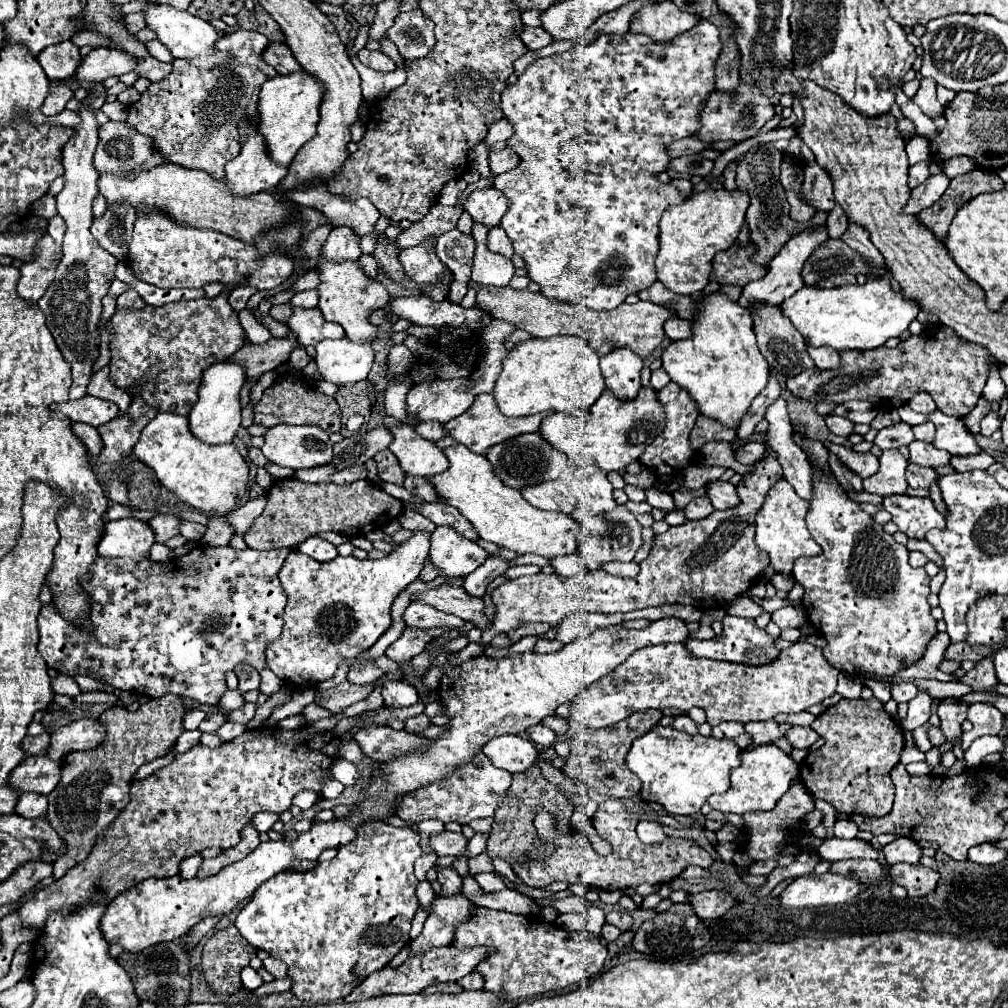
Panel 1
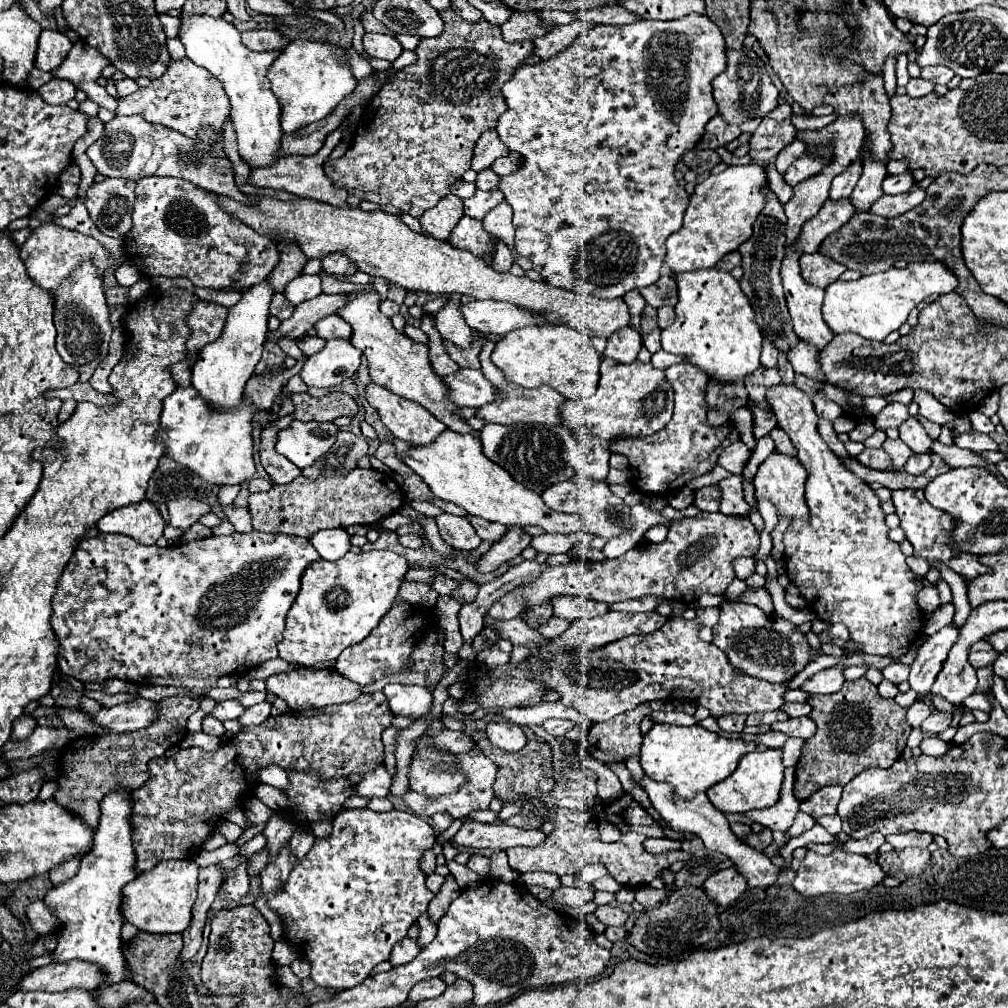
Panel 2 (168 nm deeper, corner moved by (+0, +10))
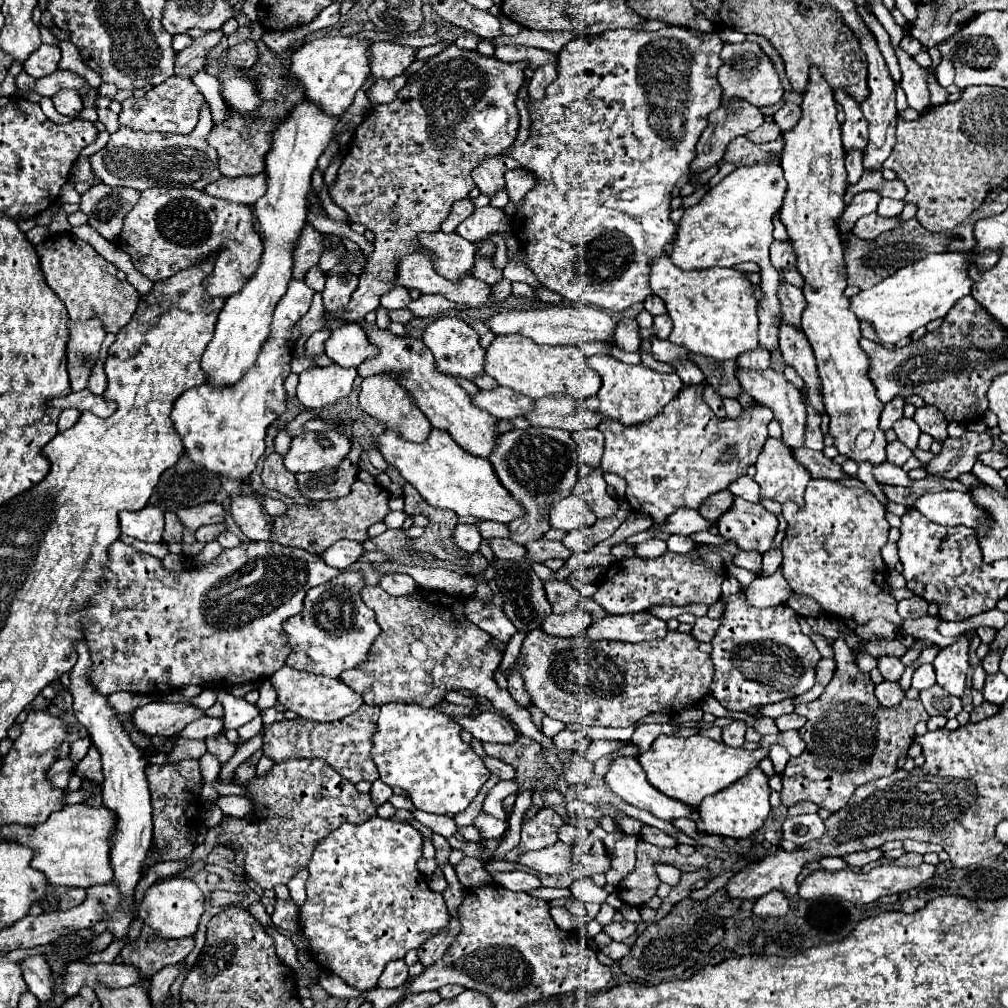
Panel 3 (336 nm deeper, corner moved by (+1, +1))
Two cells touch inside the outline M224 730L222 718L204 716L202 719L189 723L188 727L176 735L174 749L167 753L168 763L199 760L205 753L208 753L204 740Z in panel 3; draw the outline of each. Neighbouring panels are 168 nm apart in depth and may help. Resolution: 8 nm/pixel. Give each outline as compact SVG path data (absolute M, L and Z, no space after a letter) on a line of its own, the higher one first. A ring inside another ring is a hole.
M204 716L202 719L189 723L188 727L185 727L185 729L176 735L176 738L205 740L220 734L224 730L224 721L222 718Z
M176 738L174 749L167 753L168 763L179 763L185 760L199 760L208 753L204 740Z

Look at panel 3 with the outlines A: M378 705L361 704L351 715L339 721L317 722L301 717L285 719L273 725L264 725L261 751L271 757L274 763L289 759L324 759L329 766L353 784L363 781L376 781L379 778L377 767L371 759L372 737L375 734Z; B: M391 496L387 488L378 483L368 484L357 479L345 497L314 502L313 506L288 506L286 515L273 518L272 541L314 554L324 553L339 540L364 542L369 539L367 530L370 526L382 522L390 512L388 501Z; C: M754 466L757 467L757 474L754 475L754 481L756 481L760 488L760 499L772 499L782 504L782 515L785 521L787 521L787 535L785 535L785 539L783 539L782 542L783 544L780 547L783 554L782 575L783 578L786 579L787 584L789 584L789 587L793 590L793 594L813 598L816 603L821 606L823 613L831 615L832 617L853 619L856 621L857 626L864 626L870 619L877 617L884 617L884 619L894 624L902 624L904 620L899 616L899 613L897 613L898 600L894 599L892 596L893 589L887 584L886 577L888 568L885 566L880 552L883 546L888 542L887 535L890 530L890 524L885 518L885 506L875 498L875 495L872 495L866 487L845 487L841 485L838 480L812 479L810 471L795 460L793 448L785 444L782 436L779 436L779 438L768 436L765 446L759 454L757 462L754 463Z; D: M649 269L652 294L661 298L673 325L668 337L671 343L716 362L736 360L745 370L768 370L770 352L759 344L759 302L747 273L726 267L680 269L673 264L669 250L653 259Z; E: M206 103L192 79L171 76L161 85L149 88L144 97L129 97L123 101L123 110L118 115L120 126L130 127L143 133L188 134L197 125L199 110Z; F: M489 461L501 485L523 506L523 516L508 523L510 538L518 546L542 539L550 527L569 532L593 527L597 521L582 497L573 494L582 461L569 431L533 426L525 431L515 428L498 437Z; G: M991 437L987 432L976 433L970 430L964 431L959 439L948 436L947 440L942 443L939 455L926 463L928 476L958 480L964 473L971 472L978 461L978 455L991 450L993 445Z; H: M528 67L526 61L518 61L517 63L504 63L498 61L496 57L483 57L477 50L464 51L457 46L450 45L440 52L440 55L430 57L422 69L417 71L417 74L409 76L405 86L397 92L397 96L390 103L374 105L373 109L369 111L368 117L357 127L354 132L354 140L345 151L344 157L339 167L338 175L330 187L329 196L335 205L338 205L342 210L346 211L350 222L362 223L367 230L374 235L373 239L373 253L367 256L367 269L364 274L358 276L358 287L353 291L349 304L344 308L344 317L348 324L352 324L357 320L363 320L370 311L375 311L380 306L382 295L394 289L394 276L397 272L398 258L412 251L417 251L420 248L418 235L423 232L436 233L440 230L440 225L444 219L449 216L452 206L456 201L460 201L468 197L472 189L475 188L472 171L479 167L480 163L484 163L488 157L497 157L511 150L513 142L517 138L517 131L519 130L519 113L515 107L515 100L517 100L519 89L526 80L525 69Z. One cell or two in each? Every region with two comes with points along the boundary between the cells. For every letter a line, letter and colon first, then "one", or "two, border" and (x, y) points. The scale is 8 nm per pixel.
A: one
B: one
C: two, border (811, 477), (804, 490), (803, 503), (801, 505), (797, 505), (793, 501), (781, 503)
D: two, border (759, 345), (751, 350), (745, 350), (735, 359)
E: one
F: two, border (572, 494), (568, 494), (558, 500), (549, 508), (548, 522), (550, 526)
G: one
H: one

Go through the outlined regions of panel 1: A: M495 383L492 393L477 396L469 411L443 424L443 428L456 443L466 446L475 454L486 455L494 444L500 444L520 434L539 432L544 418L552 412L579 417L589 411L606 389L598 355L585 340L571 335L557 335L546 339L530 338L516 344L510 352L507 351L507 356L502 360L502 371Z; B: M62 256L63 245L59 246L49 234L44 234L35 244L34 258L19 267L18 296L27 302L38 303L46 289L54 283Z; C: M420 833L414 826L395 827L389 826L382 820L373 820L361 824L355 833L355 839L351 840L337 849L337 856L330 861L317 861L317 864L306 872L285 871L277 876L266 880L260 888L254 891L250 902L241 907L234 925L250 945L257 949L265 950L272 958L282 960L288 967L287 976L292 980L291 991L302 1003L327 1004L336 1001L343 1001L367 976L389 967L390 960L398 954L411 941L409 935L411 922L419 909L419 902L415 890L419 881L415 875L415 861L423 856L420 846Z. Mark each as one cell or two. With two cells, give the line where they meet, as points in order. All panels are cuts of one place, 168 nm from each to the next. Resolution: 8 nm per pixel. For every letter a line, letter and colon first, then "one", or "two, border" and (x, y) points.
A: two, border (492, 393), (497, 407), (508, 416), (528, 415), (545, 410), (551, 412)
B: one
C: one

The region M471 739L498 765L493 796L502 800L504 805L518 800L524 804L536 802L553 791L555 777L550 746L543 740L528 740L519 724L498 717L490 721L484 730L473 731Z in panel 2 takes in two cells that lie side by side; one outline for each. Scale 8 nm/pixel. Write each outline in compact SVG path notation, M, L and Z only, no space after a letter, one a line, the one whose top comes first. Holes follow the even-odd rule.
M500 717L490 721L484 730L489 742L503 752L519 752L528 742L519 724Z
M485 730L473 731L471 739L478 744L483 754L498 765L493 796L502 800L504 805L518 800L523 801L524 804L536 802L553 791L555 784L552 768L553 755L550 746L545 741L528 740L526 746L519 752L503 752L489 742Z

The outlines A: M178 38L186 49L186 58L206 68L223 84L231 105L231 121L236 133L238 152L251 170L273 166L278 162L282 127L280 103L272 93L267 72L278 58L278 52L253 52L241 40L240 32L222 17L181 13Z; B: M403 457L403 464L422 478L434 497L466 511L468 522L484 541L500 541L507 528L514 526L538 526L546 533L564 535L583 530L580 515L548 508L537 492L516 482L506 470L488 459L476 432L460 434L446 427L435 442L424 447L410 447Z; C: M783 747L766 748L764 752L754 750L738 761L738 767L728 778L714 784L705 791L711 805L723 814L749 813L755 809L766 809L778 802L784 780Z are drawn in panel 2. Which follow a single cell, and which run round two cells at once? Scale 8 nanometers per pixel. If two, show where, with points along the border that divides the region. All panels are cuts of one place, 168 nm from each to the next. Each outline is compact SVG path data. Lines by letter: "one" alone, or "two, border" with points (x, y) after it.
A: one
B: two, border (467, 515), (470, 514), (489, 521), (498, 522), (507, 527)
C: one

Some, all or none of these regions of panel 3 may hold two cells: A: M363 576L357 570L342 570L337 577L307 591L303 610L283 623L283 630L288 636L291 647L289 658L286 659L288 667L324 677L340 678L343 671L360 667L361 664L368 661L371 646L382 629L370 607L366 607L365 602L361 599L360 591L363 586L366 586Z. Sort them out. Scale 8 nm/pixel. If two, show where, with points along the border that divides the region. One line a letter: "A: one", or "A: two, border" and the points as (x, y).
A: one

